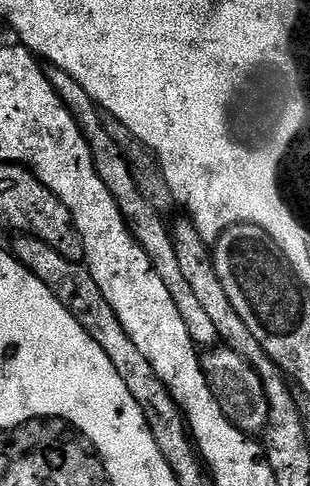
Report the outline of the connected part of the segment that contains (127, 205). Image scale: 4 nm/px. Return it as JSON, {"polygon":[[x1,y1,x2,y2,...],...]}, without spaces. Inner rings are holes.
{"polygon":[[47,66,45,72,52,89,74,116,74,120,78,122,78,127,82,131,82,136,88,141,90,152,94,155,96,173,100,173,100,181,104,181,104,189,108,189,108,193,112,193,112,201,116,201,132,237,140,245,140,249,144,249,144,253,148,253,148,261,152,261,152,269,156,269,160,281,164,281,168,293,172,293,172,301,176,301,176,309,180,309,180,317,188,329,188,337,192,337,194,346,199,349,209,349,215,346,219,342,216,325,212,325,208,312,201,307,200,300,188,286,184,272,180,269,180,264,176,262,176,249,172,245,170,227,162,220,165,219,163,212,148,205,148,201,144,201,144,193,140,193,140,189,136,189,136,181,132,177,132,169,128,165,124,153,120,153,116,141,112,141,112,137,108,137,108,133,104,129,103,112,98,104,92,101,92,97,88,97,88,93,84,93,80,83,72,77,68,77,68,73,64,73,59,67,51,66]]}

